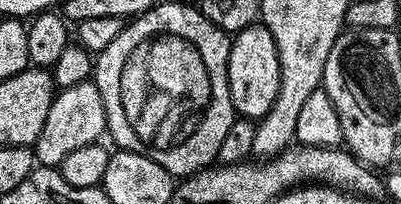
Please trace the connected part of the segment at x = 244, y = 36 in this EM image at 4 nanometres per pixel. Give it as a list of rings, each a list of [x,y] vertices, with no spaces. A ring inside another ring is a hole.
[[[251,24],[233,35],[226,79],[234,109],[243,119],[261,120],[269,112],[280,92],[280,60],[272,32],[266,26]]]

